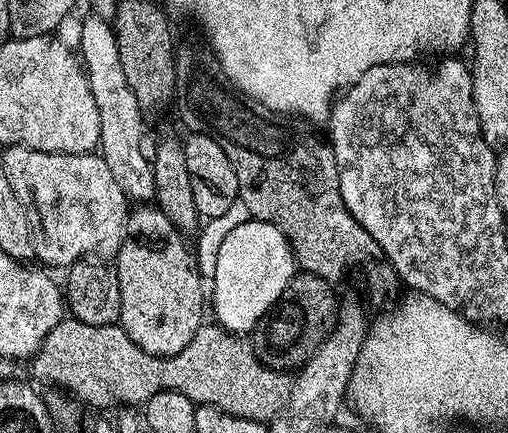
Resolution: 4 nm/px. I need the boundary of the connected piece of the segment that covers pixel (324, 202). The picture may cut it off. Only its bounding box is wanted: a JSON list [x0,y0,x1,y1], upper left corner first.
[175,44,399,304]

